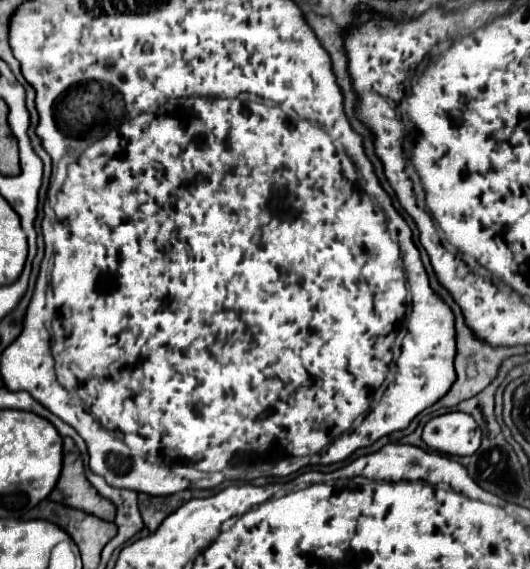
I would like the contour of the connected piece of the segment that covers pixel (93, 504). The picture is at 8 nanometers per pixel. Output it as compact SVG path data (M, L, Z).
M64 438L64 468L56 484L56 492L60 492L60 502L72 508L96 514L102 520L116 518L116 506L108 498L100 496L94 486L90 486L84 474L82 454L76 450L72 438Z

